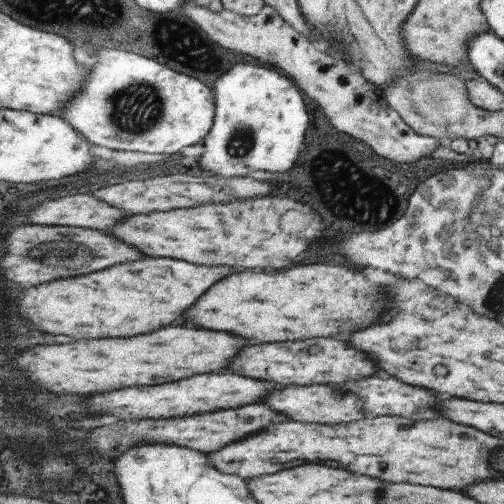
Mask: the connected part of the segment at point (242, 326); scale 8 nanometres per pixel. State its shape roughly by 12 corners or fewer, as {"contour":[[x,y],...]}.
{"contour":[[343,264],[235,272],[183,322],[251,342],[340,337],[385,314]]}

